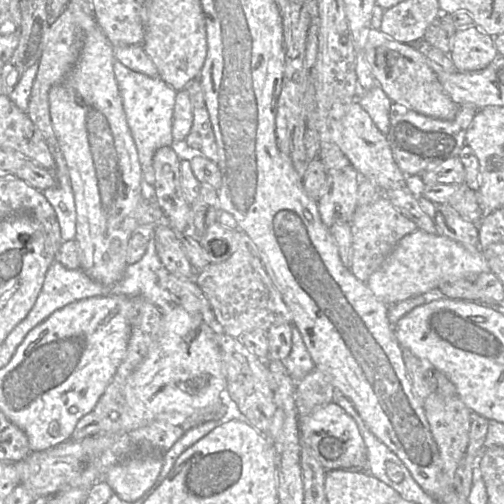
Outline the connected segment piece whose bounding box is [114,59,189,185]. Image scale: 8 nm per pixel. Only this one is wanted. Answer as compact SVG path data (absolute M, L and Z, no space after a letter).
M119 60L114 61L114 73L122 96L123 108L128 126L136 144L142 176L146 183L154 185L155 170L153 156L163 146L172 146L180 157L180 162L189 154L184 142L175 143L172 135L174 105L177 91L160 77L149 77L133 71Z

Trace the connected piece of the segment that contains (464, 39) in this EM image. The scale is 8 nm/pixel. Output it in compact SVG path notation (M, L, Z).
M475 25L457 29L448 55L460 72L483 70L499 56L494 37Z

